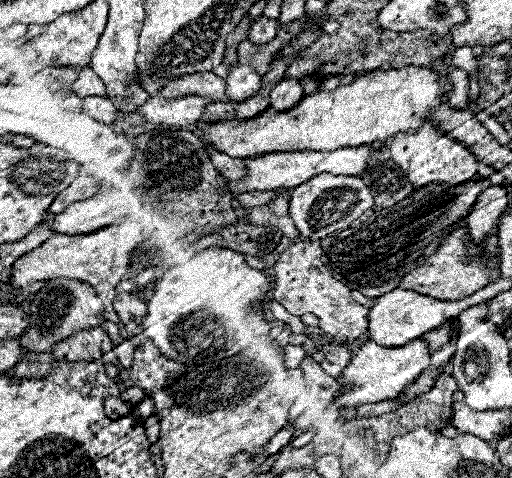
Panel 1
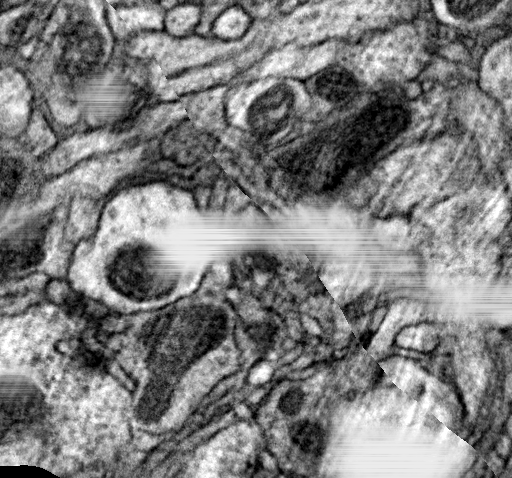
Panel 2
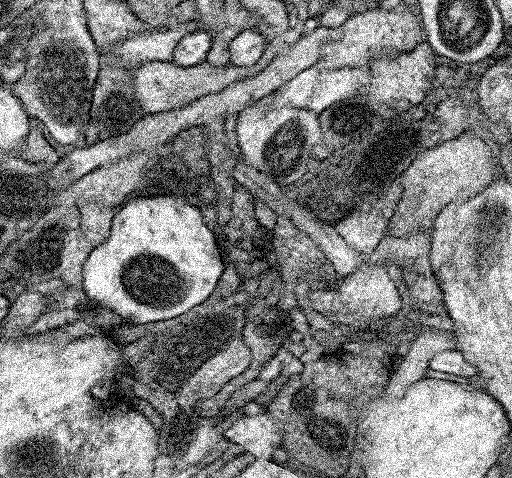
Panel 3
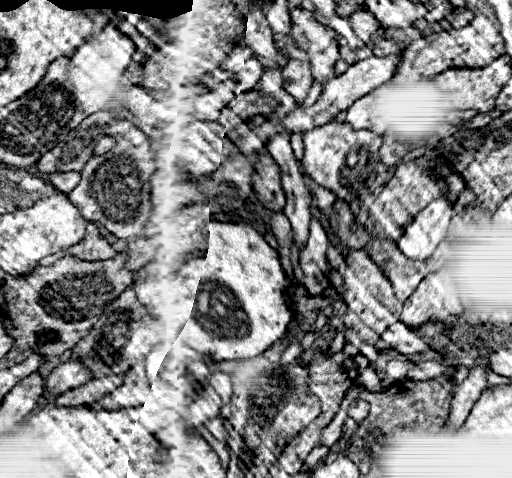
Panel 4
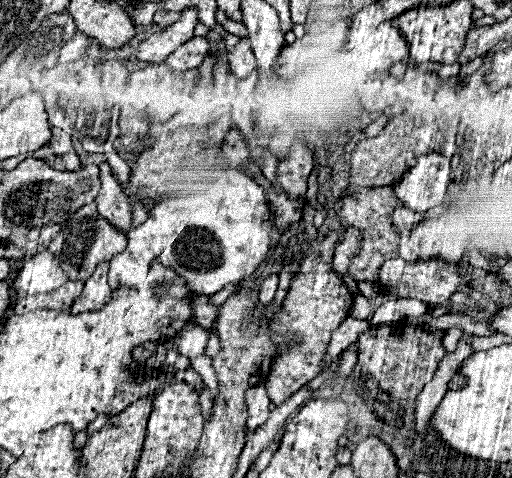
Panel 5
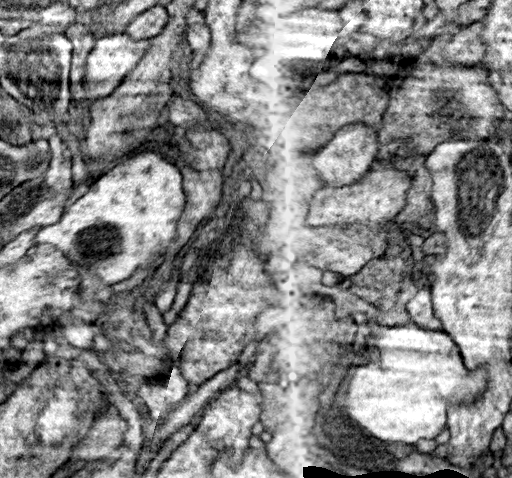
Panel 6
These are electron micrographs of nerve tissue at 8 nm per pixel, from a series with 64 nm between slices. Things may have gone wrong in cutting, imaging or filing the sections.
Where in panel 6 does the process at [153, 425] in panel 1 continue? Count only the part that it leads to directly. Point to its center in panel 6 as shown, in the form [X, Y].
[93, 292]

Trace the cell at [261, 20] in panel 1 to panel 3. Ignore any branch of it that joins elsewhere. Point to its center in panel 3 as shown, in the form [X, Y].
[233, 20]

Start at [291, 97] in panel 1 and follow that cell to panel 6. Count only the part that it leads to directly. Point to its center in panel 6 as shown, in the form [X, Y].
[199, 38]

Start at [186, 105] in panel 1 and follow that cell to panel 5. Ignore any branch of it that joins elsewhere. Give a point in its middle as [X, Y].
[158, 48]

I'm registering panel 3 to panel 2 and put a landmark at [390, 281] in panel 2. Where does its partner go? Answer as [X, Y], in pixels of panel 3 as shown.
[414, 308]

